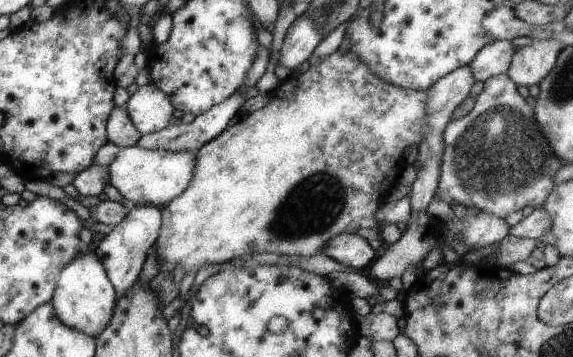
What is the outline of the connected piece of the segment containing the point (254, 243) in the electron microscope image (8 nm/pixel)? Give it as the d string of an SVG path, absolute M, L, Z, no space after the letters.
M350 50L344 52L343 54L335 51L332 52L332 54L325 55L320 58L321 59L315 65L310 65L307 70L304 70L302 73L298 73L298 76L292 77L292 74L290 74L283 81L278 82L273 91L268 94L266 104L264 104L261 109L242 116L242 118L239 118L234 125L227 126L219 135L216 135L212 140L204 143L196 152L194 152L195 165L193 168L192 178L190 179L188 186L176 198L173 198L170 202L167 202L160 208L161 225L154 242L156 243L158 260L160 260L161 264L159 271L164 269L165 271L170 271L172 273L175 264L180 264L184 271L192 270L193 268L199 269L204 265L218 265L220 263L224 263L226 260L230 260L230 258L242 256L244 254L248 254L249 252L274 252L274 254L284 254L284 256L310 256L316 252L321 252L321 250L325 247L325 244L330 239L333 239L335 234L338 233L357 234L358 236L365 238L370 243L373 251L376 250L375 256L380 254L380 244L382 239L378 238L379 229L374 218L374 211L378 208L378 206L385 202L388 192L400 180L399 177L401 176L401 171L407 165L406 161L404 161L404 150L406 150L408 146L412 146L412 144L416 144L418 146L419 142L424 138L425 132L428 130L427 124L425 123L425 117L427 116L425 113L427 92L424 89L405 89L383 81L381 78L378 78L378 76L376 76L376 74L374 74L363 62L357 61L357 58Z

